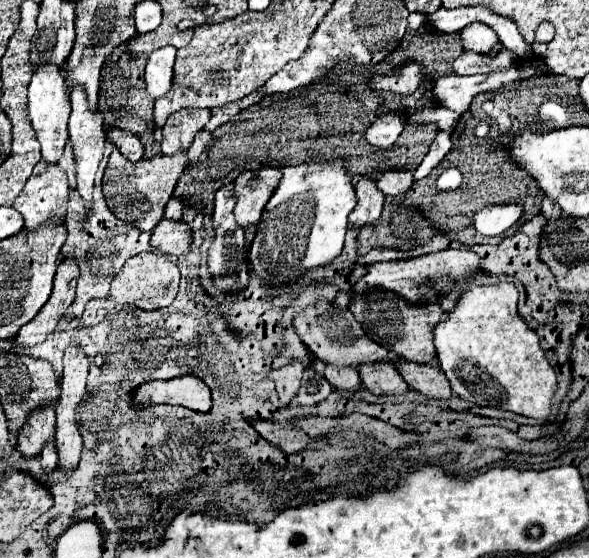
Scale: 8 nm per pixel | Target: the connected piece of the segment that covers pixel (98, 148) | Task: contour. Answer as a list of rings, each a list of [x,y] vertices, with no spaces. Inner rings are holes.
[[[74,85],[70,87],[70,97],[72,97],[72,115],[68,121],[70,127],[70,139],[74,143],[74,157],[76,157],[76,181],[78,181],[78,193],[82,195],[84,201],[92,201],[92,187],[94,187],[94,175],[98,169],[98,163],[102,159],[104,143],[106,143],[106,133],[104,133],[104,115],[98,109],[92,109],[88,105],[84,87]]]

